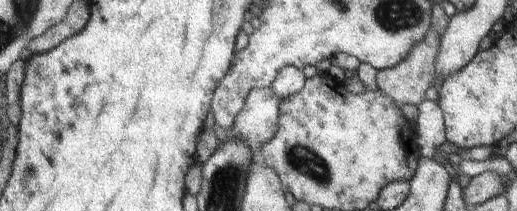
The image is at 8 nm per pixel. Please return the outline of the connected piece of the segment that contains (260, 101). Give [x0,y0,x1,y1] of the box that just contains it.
[227,87,283,155]

